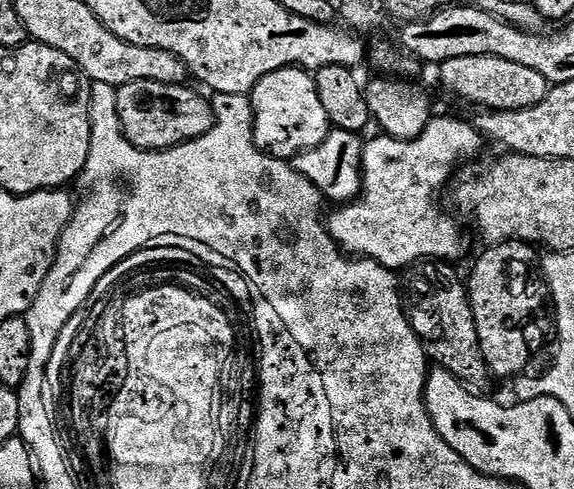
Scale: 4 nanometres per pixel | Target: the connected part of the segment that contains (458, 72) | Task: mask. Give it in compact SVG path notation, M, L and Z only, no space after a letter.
M460 56L445 63L443 70L446 70L442 74L443 84L456 97L482 110L519 110L535 106L544 100L548 89L548 83L540 72L532 72L532 68L524 68L524 64L512 64L512 60Z

